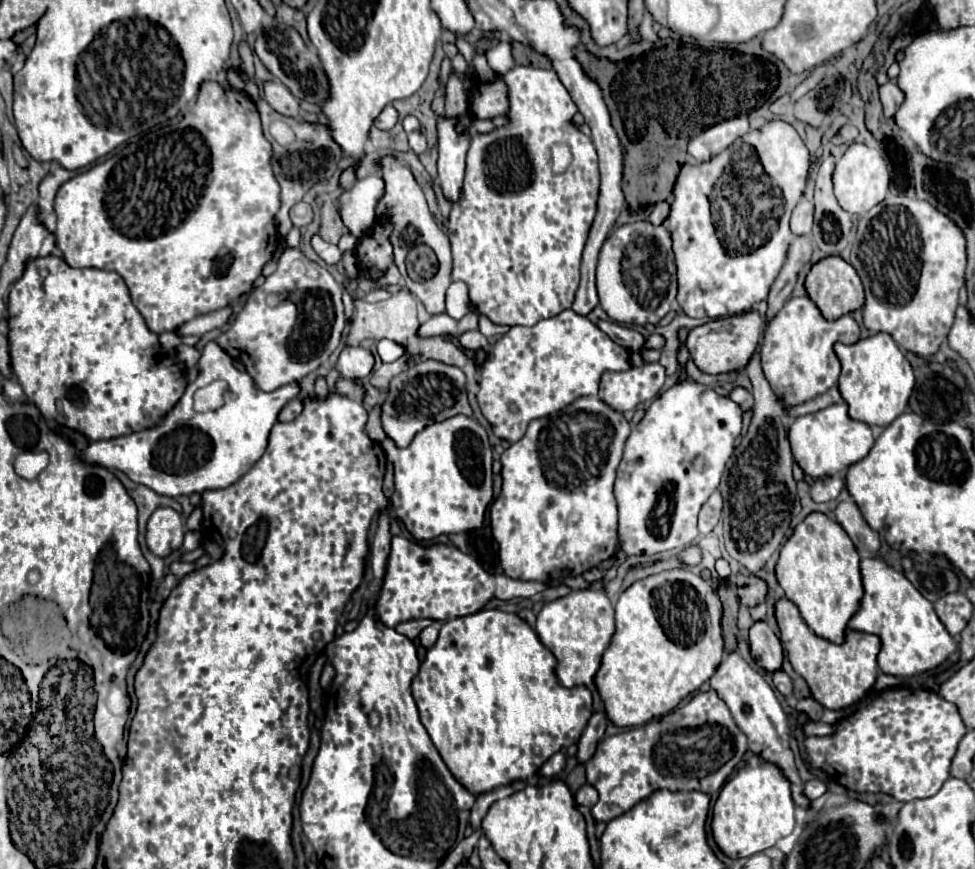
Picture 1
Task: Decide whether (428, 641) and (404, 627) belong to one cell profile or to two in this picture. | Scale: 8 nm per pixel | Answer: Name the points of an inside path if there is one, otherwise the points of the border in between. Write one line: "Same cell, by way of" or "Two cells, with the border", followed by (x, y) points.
Two cells, with the border (418, 640), (418, 637), (421, 635), (421, 632), (425, 628), (428, 628), (429, 626), (439, 625)

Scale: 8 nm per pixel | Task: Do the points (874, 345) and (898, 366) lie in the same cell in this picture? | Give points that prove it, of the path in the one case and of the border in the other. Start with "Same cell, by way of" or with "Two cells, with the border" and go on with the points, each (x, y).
Same cell, by way of (891, 366)

